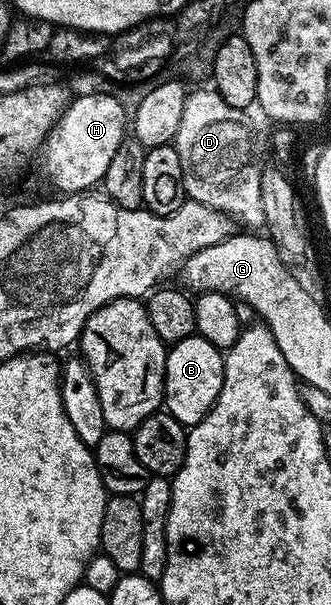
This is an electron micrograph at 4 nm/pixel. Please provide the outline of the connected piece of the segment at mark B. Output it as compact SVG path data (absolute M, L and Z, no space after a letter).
M195 333L189 338L172 343L165 355L164 409L171 416L175 416L175 420L179 420L181 425L186 428L199 424L199 420L203 420L203 416L207 416L207 412L211 412L211 408L219 396L219 388L223 388L224 371L225 360L222 351L217 350L215 344L203 340L200 334Z

